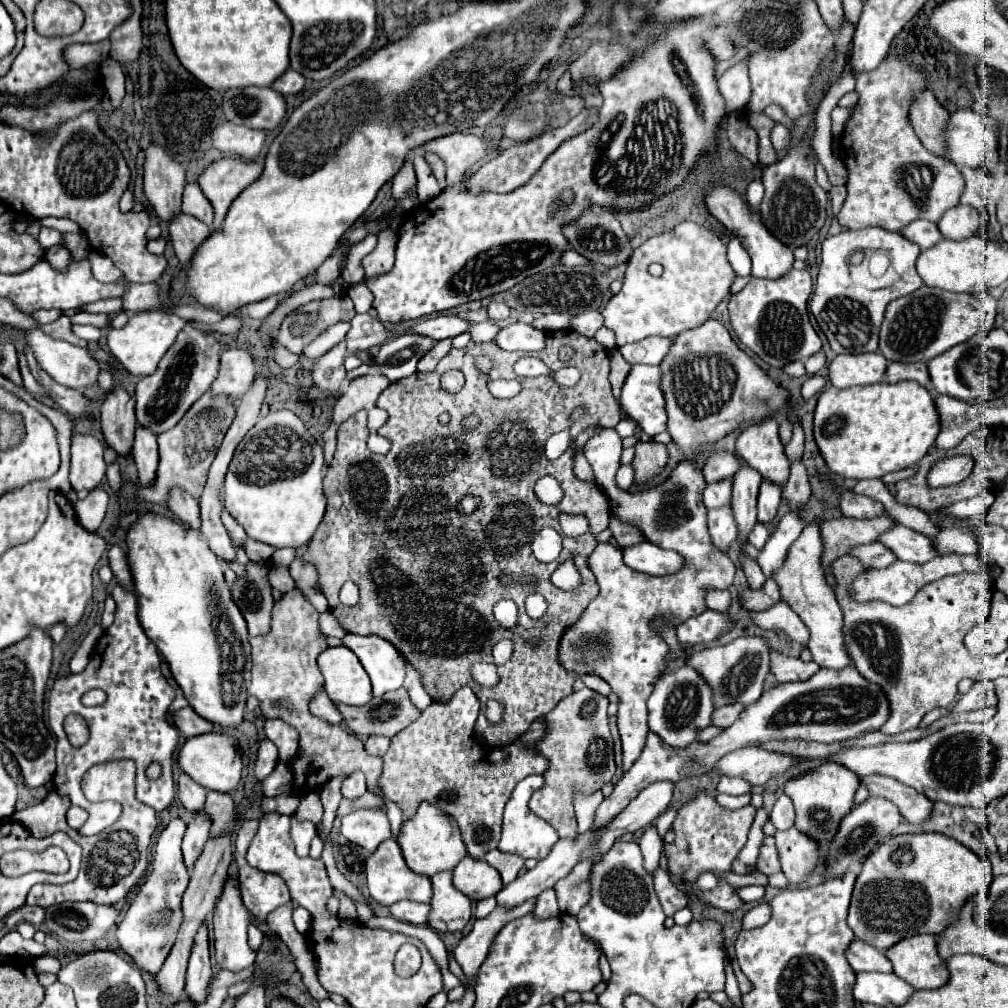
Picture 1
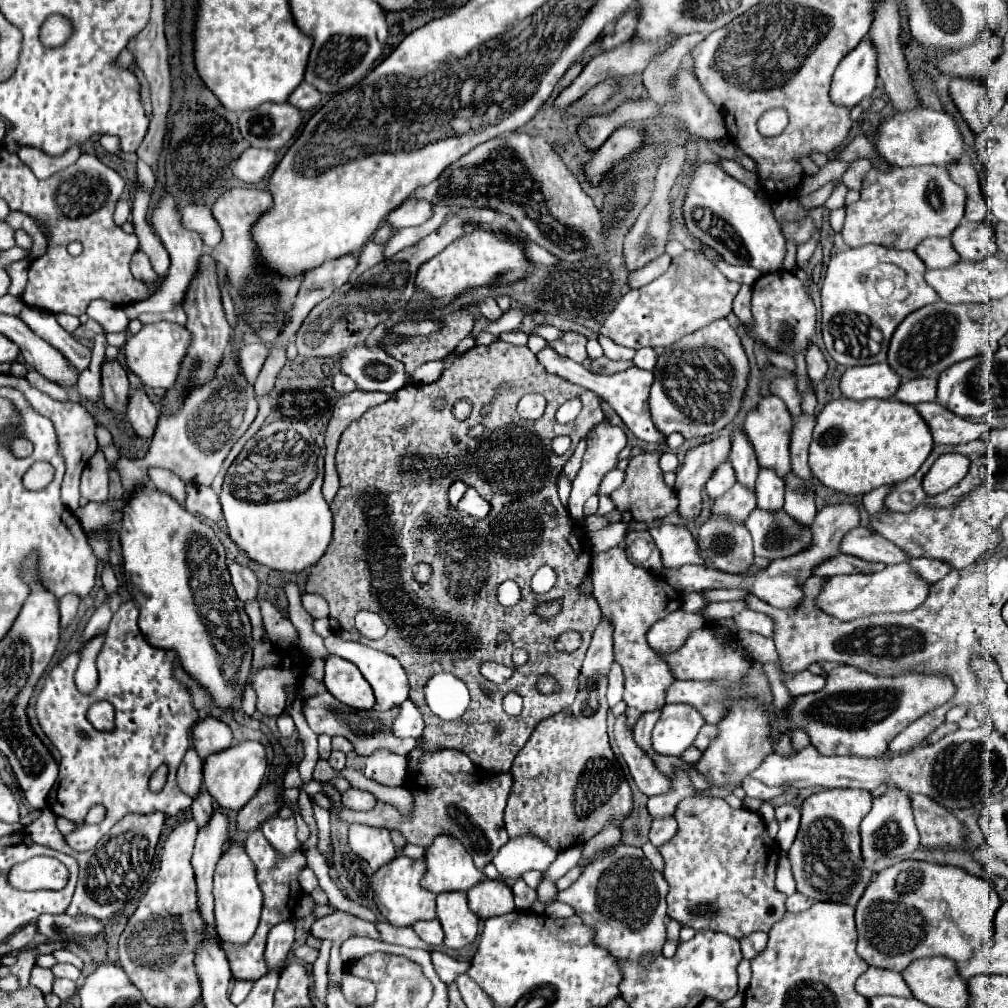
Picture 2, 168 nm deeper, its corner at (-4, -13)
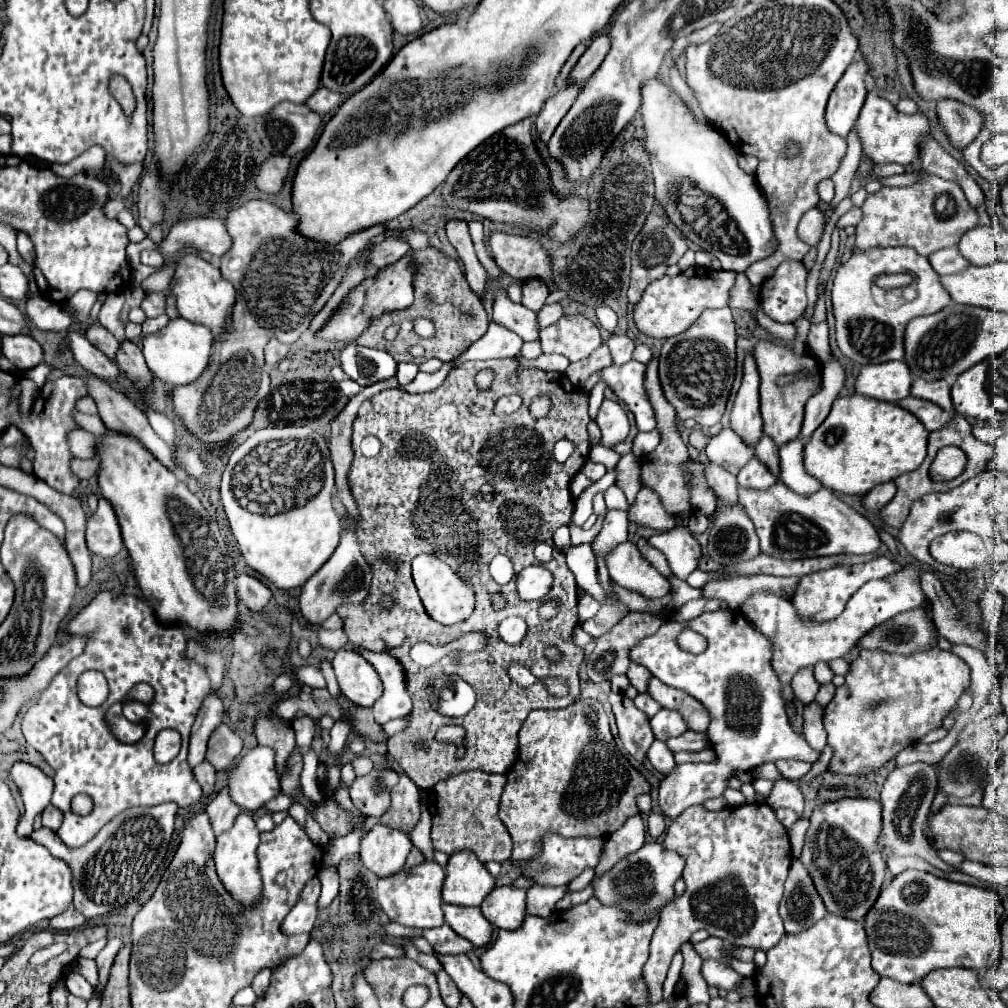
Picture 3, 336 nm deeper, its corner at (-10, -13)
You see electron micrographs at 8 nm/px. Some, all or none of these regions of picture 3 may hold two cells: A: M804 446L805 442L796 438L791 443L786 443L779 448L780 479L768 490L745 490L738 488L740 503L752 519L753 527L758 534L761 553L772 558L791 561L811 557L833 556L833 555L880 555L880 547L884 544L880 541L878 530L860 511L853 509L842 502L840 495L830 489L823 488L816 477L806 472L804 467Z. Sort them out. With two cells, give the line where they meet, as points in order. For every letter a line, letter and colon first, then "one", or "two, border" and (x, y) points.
A: two, border (780, 482), (800, 495), (812, 494), (822, 488)

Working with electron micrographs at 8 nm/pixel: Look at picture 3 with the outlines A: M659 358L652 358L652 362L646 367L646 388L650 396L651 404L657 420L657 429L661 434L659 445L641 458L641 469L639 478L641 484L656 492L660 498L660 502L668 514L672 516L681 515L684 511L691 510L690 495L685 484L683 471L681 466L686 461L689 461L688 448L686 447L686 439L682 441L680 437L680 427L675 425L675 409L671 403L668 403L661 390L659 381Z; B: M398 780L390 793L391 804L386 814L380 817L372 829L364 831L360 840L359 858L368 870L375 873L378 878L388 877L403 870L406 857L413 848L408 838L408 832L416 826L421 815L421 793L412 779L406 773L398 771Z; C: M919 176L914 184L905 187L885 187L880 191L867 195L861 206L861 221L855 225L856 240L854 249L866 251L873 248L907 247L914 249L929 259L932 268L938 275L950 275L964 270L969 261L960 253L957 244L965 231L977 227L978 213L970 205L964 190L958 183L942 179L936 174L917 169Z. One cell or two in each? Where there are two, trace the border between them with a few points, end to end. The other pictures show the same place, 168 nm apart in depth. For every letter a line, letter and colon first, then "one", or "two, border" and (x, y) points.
A: one
B: two, border (380, 823), (403, 830), (407, 834)
C: two, border (956, 246), (939, 248), (926, 257)

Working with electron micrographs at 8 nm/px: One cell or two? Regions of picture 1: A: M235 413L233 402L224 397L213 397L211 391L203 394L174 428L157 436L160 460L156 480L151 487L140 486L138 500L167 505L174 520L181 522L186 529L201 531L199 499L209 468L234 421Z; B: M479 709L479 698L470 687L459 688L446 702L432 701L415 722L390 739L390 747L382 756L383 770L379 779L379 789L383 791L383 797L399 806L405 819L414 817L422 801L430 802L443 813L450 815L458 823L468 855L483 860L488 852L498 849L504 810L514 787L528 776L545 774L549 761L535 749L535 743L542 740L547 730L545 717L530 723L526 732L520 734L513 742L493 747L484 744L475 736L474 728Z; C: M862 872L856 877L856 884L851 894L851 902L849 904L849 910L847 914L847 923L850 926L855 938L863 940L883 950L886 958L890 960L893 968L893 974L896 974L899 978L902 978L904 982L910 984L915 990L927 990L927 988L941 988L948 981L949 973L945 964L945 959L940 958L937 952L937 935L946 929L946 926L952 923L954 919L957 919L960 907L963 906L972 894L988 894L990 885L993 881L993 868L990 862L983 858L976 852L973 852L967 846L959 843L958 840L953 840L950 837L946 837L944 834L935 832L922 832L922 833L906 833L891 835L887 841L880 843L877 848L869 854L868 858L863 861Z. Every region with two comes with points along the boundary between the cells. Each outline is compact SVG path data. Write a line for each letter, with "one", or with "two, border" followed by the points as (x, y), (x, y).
A: two, border (198, 501), (185, 490), (174, 486), (167, 495), (167, 504)
B: one
C: two, border (936, 935), (932, 933), (917, 933), (906, 936), (896, 941), (884, 951)

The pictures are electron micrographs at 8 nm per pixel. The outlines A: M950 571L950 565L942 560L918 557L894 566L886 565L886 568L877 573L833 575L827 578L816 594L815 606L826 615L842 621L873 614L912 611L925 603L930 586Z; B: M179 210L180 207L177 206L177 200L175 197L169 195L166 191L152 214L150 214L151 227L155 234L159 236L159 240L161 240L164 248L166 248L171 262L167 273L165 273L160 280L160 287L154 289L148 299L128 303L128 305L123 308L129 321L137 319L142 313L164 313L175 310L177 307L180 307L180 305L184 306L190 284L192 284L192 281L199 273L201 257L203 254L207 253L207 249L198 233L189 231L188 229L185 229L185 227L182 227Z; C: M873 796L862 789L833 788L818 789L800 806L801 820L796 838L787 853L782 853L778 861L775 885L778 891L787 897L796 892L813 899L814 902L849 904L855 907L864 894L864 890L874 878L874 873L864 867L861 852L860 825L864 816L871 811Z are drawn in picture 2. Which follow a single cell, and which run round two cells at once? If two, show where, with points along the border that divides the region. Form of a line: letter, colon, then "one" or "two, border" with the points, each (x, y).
A: two, border (907, 561), (907, 564), (917, 576), (923, 582), (930, 585)
B: one
C: two, border (786, 853), (791, 872), (797, 891)

